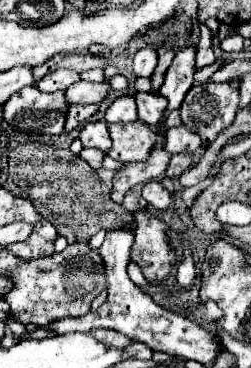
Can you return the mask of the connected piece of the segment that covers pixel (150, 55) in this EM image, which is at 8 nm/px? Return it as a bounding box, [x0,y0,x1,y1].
[134,48,158,78]

